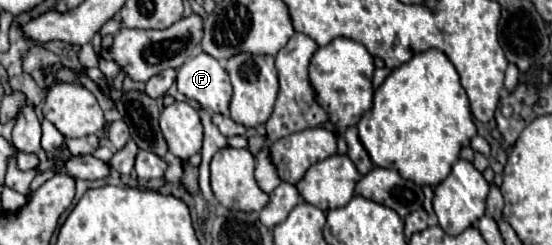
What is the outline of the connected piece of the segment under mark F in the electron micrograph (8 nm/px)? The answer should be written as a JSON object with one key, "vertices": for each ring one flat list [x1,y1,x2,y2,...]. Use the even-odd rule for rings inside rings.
{"vertices":[[206,52,190,58,178,68,178,92,186,98,198,102,202,108,212,112,228,114,228,104,232,98,232,84,226,70,216,58]]}

